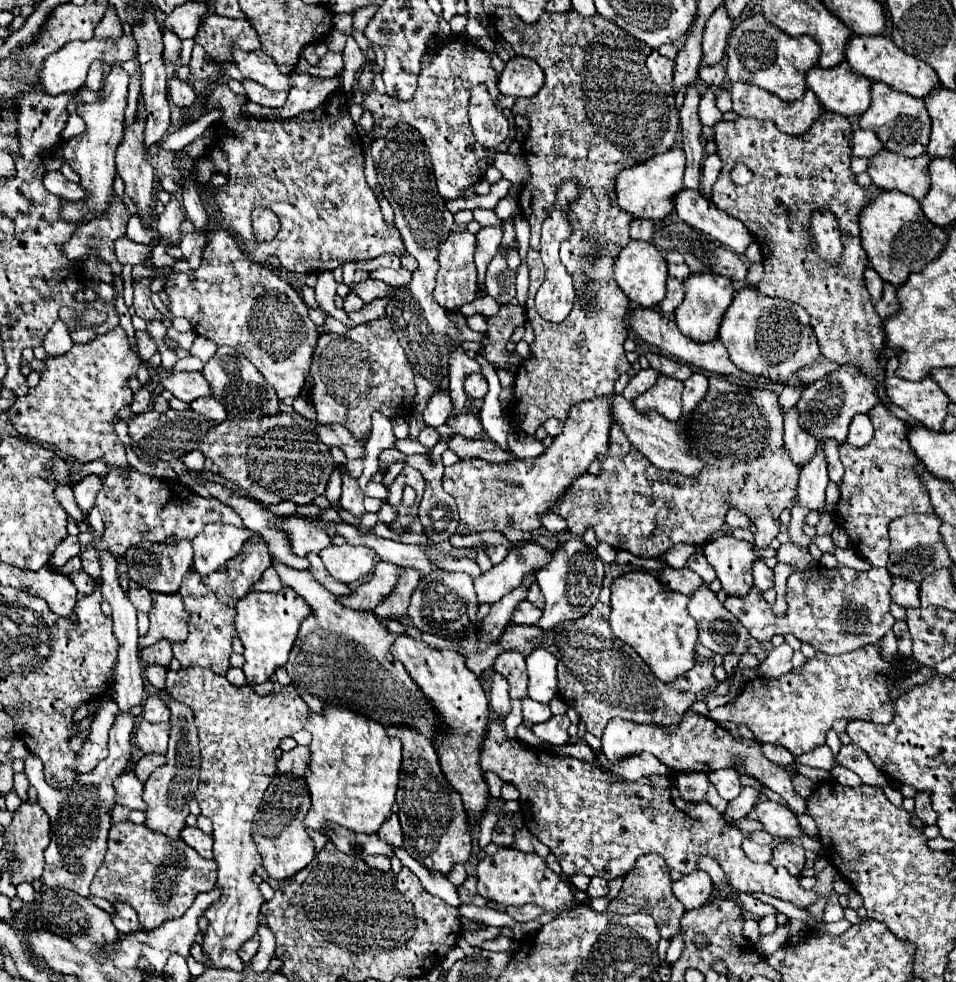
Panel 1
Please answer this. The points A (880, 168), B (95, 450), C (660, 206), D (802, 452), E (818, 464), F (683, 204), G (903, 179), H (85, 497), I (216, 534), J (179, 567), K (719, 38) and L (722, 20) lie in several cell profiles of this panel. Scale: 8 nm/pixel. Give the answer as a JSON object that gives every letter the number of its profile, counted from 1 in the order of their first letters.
{"A":1,"B":2,"C":3,"D":4,"E":5,"F":6,"G":1,"H":7,"I":8,"J":9,"K":10,"L":10}

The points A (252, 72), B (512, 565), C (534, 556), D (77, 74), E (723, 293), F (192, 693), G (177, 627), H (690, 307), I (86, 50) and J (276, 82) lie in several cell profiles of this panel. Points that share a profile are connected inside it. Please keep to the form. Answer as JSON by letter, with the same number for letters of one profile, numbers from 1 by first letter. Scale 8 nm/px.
{"A":1,"B":2,"C":2,"D":3,"E":4,"F":5,"G":6,"H":4,"I":3,"J":1}

